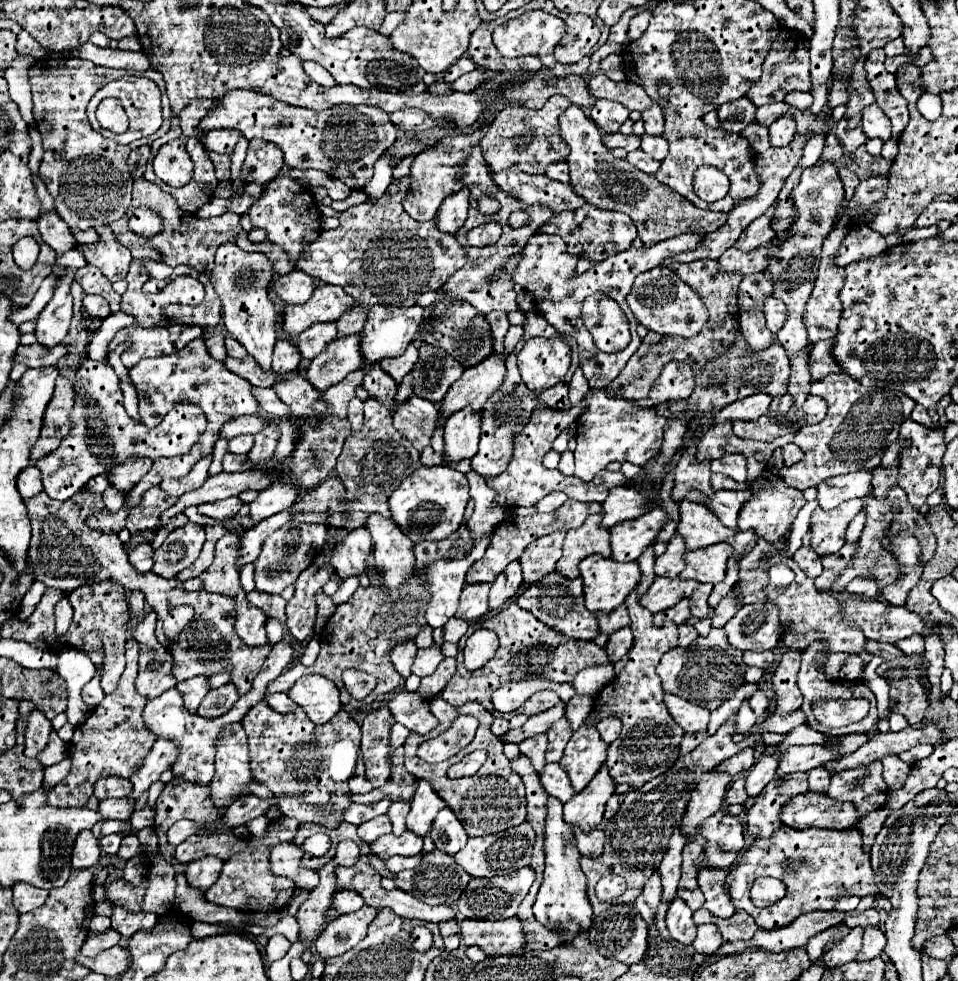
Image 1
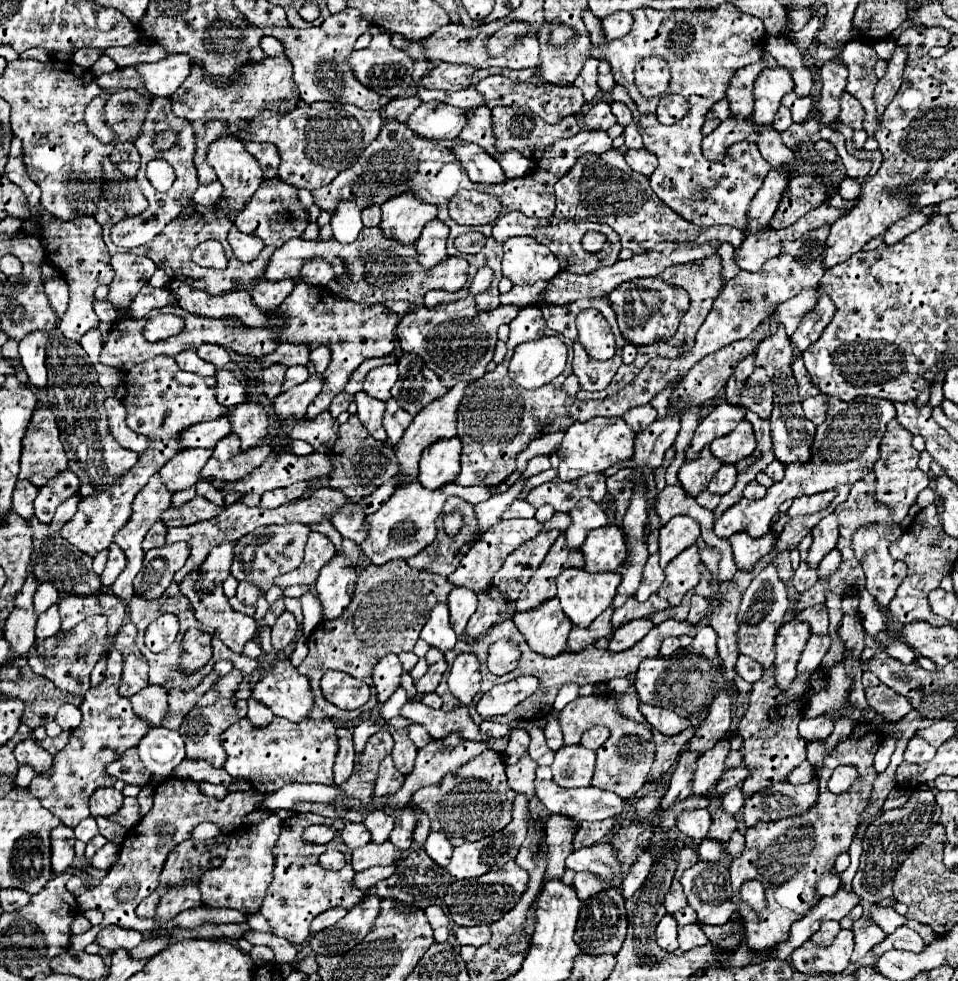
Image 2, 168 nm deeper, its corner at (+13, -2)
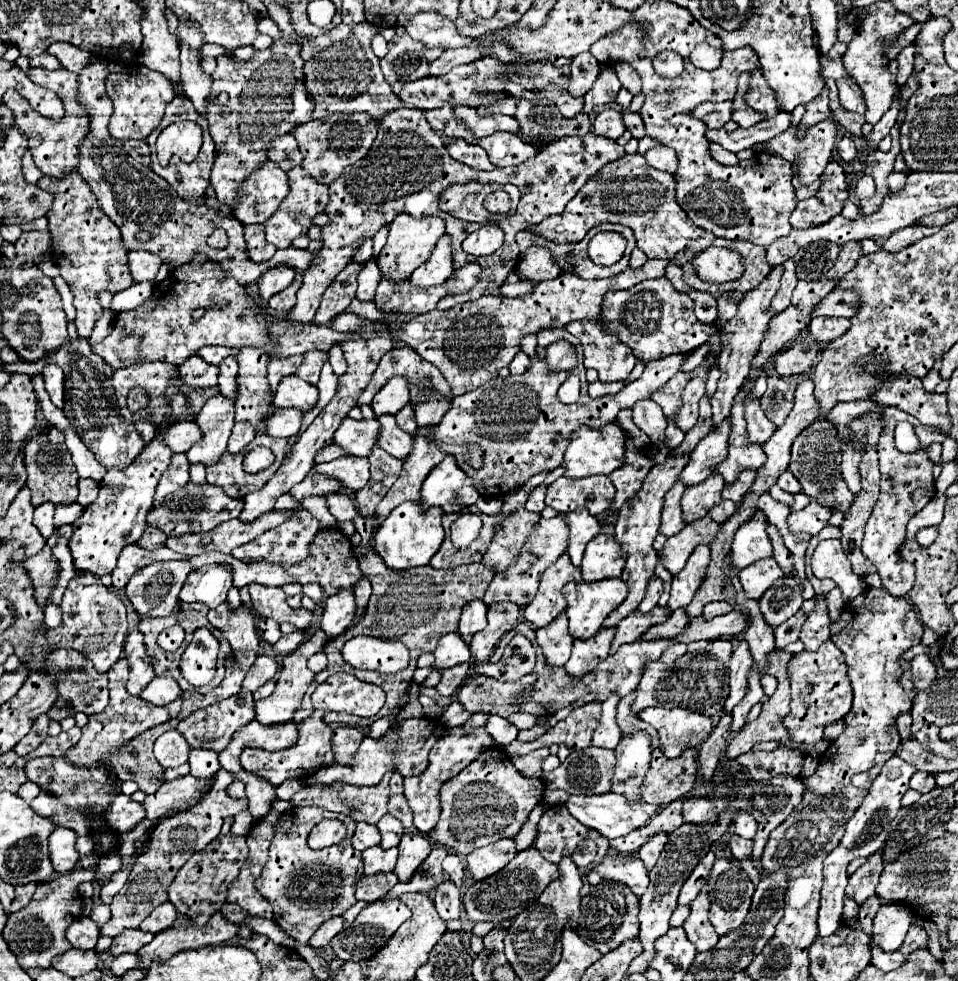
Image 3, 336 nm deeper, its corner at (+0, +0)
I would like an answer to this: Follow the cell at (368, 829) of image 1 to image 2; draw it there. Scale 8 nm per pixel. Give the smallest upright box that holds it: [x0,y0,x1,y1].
[341,824,371,850]

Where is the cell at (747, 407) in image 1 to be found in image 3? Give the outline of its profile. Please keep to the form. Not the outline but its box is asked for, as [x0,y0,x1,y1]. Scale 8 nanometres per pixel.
[678,418,732,486]

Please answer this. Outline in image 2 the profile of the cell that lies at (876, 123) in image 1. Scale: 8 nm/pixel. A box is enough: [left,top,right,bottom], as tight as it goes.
[839,94,865,130]

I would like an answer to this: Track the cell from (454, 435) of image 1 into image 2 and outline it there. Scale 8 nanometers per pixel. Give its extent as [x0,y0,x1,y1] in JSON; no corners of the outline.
[419,438,461,490]

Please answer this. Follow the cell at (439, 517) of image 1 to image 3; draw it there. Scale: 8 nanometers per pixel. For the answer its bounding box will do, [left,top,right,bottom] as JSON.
[372,500,444,570]

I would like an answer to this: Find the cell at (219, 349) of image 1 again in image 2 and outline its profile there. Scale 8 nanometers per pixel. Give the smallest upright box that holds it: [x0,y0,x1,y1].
[175,350,217,378]

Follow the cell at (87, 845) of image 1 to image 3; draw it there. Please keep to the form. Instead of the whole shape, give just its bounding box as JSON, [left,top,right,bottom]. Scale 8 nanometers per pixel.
[50,828,80,872]

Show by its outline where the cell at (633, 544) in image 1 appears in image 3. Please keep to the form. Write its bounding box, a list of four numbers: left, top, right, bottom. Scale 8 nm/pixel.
[582,534,626,582]

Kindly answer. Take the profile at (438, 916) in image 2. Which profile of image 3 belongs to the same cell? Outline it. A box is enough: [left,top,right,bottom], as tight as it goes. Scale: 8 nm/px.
[434,882,462,920]

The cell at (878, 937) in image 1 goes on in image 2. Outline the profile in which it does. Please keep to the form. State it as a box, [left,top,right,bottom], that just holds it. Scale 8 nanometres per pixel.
[853,918,887,958]

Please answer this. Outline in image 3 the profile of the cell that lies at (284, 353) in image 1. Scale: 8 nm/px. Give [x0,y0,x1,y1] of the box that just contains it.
[274,374,318,412]

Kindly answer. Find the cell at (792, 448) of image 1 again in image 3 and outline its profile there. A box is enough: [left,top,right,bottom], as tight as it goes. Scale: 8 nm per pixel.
[778,470,802,494]

